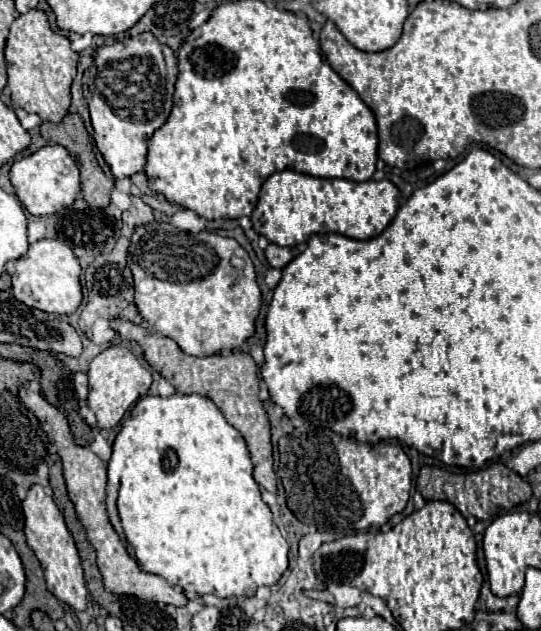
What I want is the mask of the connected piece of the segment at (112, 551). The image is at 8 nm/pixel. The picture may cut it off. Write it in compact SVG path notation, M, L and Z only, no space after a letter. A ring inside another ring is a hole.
M26 388L18 390L18 398L20 402L34 412L34 416L38 420L48 420L52 434L54 434L54 442L58 446L58 456L62 458L62 466L64 466L64 478L66 478L66 486L68 486L68 496L74 502L76 514L86 530L88 542L94 546L96 550L96 564L98 570L102 574L104 580L104 588L112 594L130 594L148 602L162 602L162 604L172 604L172 606L184 606L186 604L186 596L182 594L180 588L168 584L164 578L156 576L156 574L148 574L142 572L138 562L134 558L130 558L130 554L126 552L122 540L118 538L118 534L114 532L108 514L106 514L106 462L102 462L92 450L76 446L74 438L70 434L68 422L64 418L64 414L60 410L56 410L52 404L48 404L40 394L34 394Z

